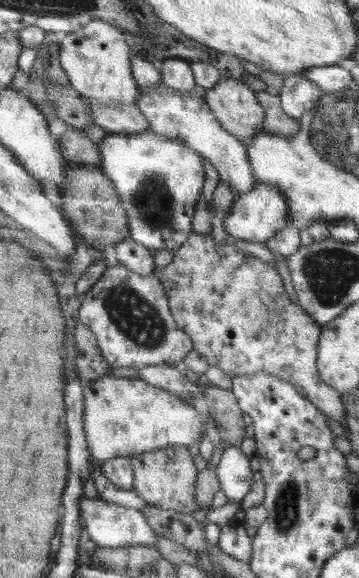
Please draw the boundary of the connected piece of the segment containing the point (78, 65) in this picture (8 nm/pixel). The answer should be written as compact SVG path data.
M97 18L79 31L68 34L62 41L60 61L72 86L99 103L109 105L136 105L142 88L133 73L135 49L129 47L121 28Z

